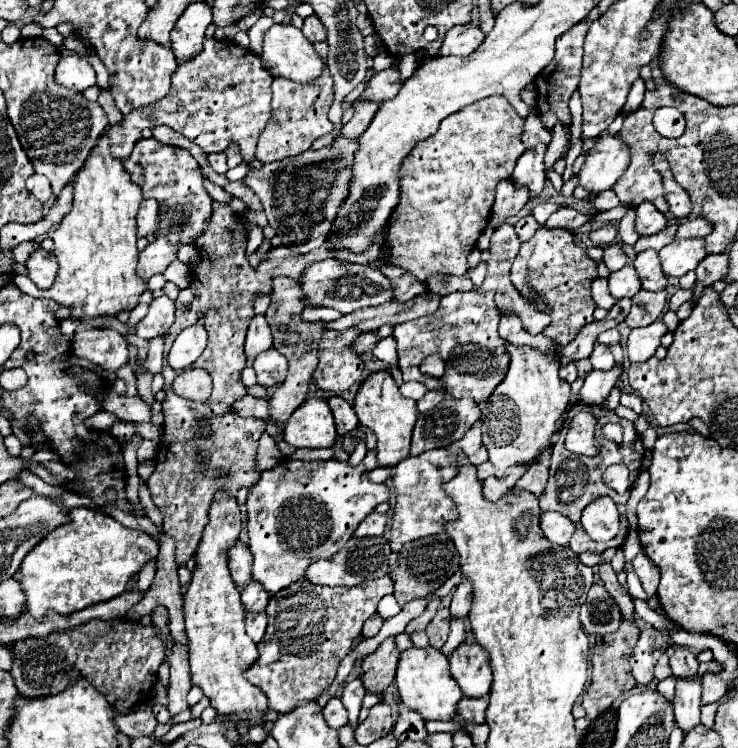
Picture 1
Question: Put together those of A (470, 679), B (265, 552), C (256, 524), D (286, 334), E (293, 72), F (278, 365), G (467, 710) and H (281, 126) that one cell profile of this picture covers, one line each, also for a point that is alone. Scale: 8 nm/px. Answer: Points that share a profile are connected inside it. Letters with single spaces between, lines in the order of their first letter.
A
B C
D
E
F
G
H

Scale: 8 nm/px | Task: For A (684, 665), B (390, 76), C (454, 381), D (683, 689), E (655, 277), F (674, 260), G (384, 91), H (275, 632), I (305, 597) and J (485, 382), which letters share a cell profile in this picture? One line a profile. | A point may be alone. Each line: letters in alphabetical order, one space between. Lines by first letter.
A
B G
C J
D
E
F
H I

